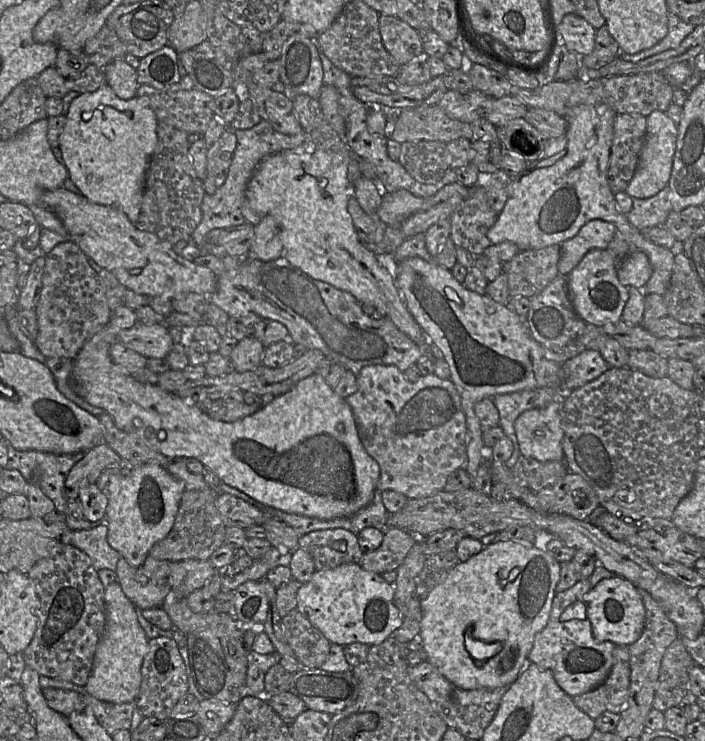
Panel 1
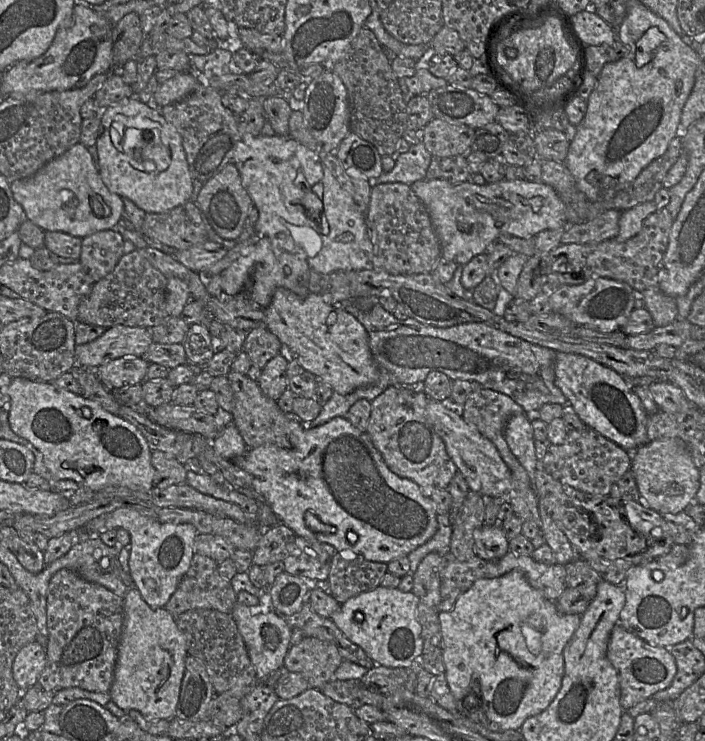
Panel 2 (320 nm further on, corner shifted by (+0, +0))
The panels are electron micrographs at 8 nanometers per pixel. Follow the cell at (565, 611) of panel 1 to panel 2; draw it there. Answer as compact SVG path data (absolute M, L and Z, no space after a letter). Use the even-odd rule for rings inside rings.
M616 624L611 631L607 658L618 673L620 703L625 711L667 689L677 673L676 660L667 648L651 646L619 624Z

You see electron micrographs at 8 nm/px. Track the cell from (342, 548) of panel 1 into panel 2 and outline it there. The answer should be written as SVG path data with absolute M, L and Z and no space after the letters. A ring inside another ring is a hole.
M336 552L330 562L329 594L341 605L348 599L380 586L387 564Z

